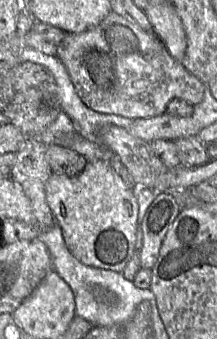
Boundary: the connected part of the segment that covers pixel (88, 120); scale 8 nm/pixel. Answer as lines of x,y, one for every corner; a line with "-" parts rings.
24,48
18,55
19,62
32,62
45,67
57,85
62,111
72,120
83,138
99,142
98,130
104,126
115,125
128,129
133,119
114,114
96,112
87,107
78,96
71,78
57,56
46,55
32,48

